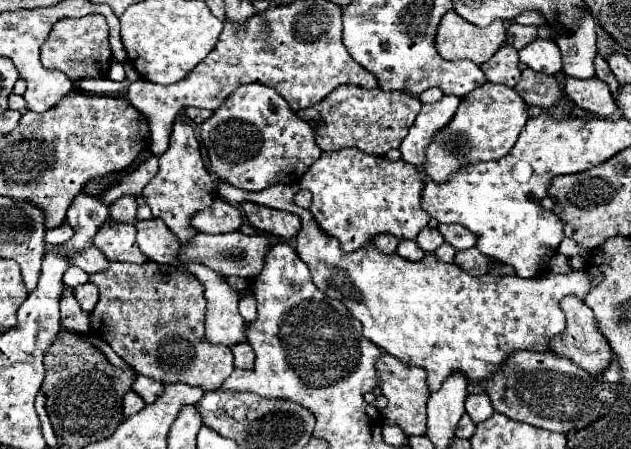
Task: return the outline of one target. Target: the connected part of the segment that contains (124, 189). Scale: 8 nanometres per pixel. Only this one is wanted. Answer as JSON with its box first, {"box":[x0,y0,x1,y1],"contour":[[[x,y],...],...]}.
{"box":[98,155,158,205],"contour":[[[152,155],[152,157],[146,159],[142,165],[138,165],[132,173],[128,173],[120,183],[104,189],[98,199],[100,199],[102,203],[106,201],[106,205],[112,205],[114,201],[118,201],[118,199],[124,197],[124,195],[140,197],[144,185],[156,175],[156,171],[158,171],[158,157]]]}

